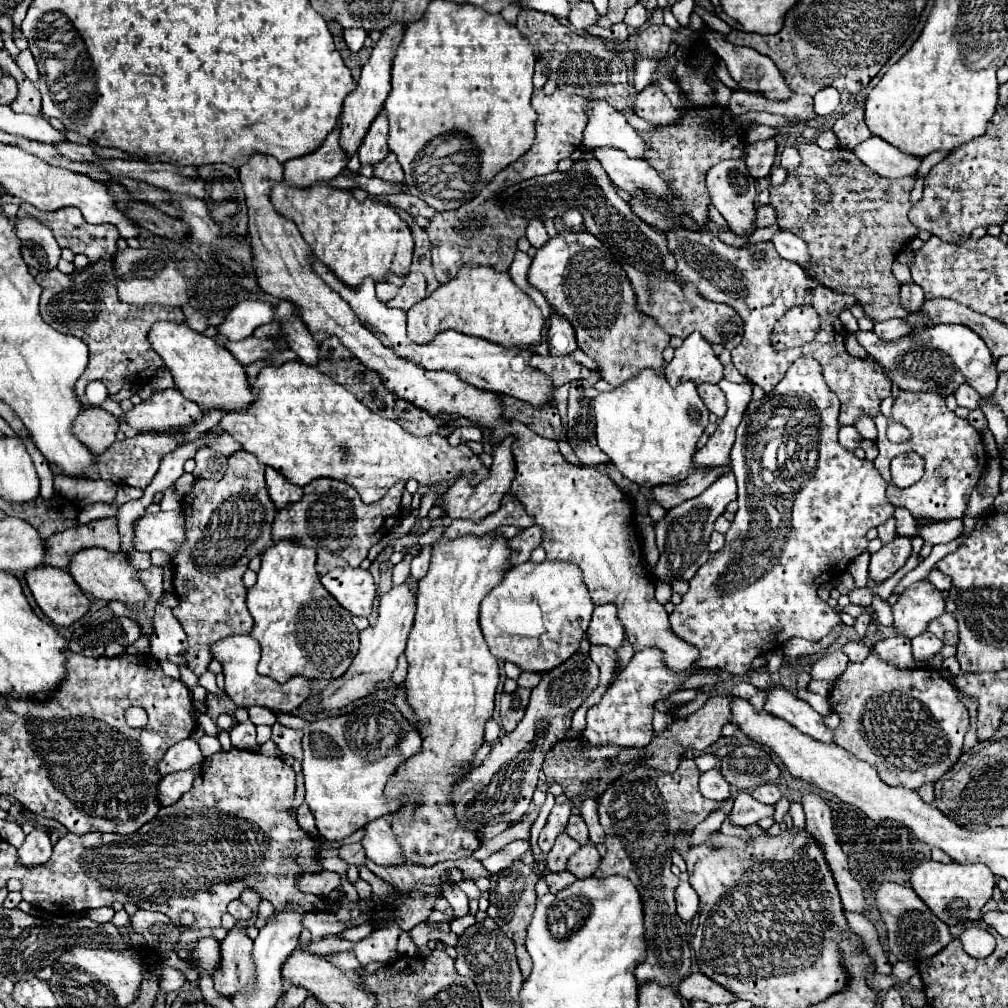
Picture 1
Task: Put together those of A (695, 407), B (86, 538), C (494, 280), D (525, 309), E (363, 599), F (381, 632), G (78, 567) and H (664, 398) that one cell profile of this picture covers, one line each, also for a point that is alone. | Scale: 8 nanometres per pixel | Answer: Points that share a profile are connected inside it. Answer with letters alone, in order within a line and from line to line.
A H
B
C D
E
F
G

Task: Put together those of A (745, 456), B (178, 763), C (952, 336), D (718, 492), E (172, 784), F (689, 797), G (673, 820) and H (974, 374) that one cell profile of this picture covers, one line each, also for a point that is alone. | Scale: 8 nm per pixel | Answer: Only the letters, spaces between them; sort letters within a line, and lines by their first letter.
A
B
C H
D
E
F G

